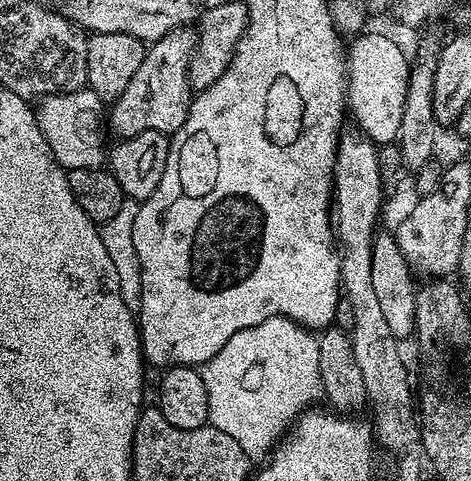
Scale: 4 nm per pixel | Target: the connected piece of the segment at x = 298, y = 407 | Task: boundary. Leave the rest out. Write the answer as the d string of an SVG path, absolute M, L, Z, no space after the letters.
M275 315L272 319L261 321L261 325L233 333L233 337L229 337L229 341L225 341L225 345L221 345L221 349L217 349L217 353L202 364L201 374L205 381L205 393L209 397L210 426L233 437L246 455L266 456L284 438L295 420L314 404L311 402L320 398L319 340L294 319Z

